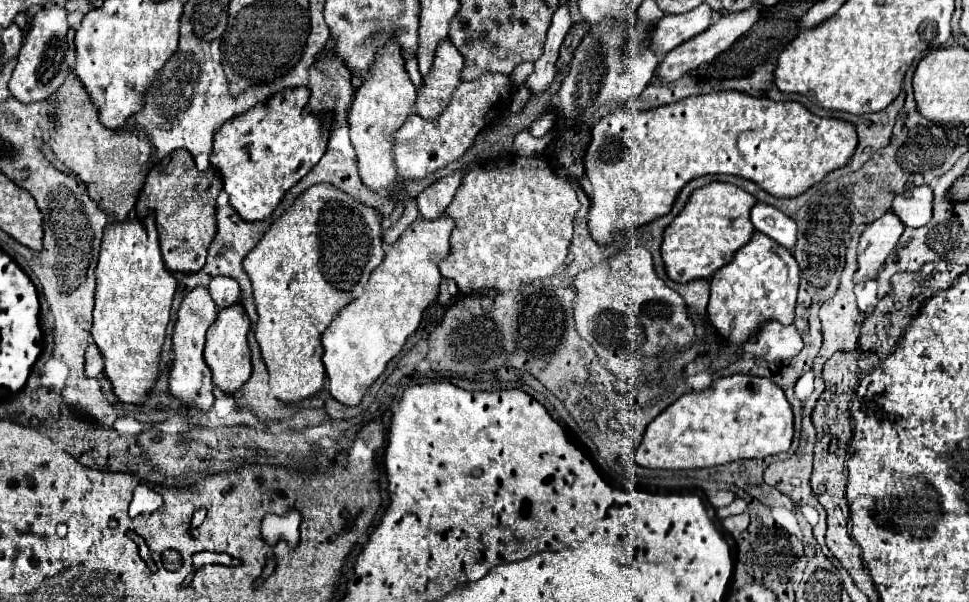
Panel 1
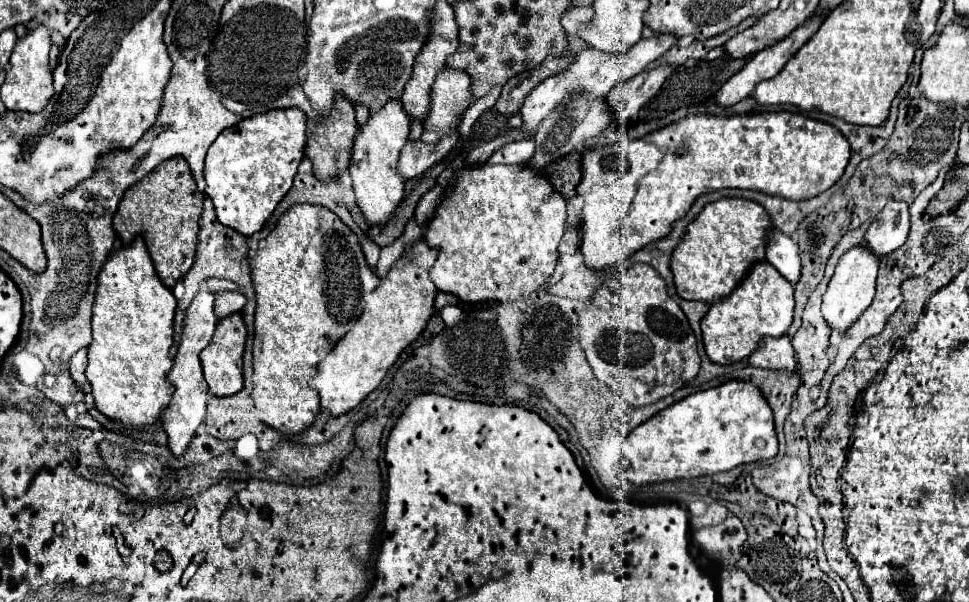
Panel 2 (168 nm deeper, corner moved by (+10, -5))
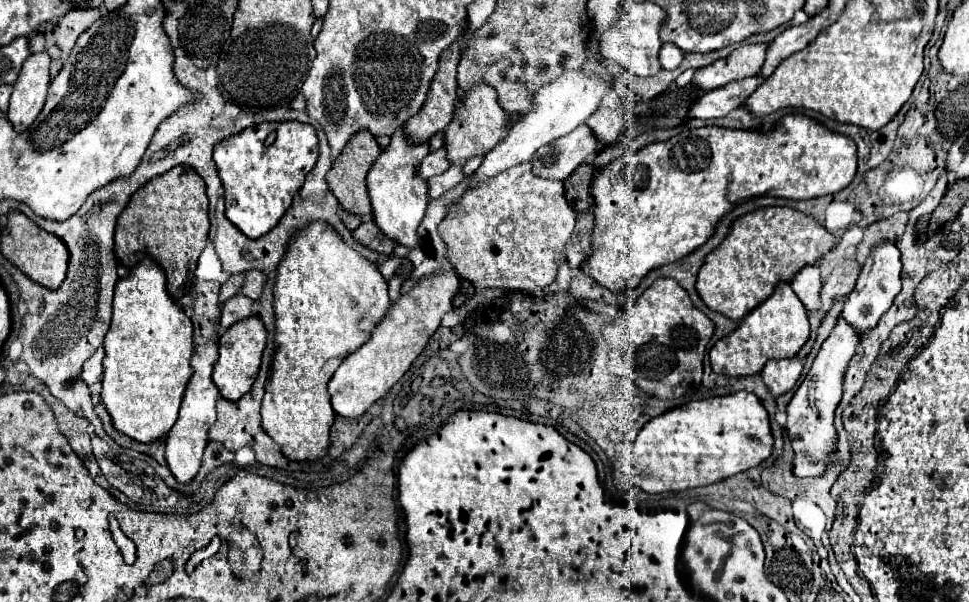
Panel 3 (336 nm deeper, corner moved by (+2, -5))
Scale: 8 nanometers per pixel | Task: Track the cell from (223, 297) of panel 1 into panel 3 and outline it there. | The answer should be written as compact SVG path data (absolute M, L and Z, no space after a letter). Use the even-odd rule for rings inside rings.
M235 295L229 301L225 301L221 307L221 321L219 321L221 327L227 329L237 321L247 319L251 315L251 307L253 307L253 301L247 299L245 295Z

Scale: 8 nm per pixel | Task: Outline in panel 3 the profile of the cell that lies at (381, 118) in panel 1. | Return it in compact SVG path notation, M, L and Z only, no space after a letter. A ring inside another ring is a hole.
M395 131L395 135L391 135L389 147L379 155L379 159L375 161L375 165L367 175L367 189L373 203L373 219L377 227L387 237L409 249L419 243L417 227L429 203L427 197L429 185L425 179L419 177L419 163L427 157L427 153L429 153L429 145L411 145L407 143L403 131Z

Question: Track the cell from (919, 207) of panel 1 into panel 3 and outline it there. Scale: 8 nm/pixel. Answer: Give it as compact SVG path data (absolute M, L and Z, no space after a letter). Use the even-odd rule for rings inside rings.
M889 241L889 243L881 243L877 249L871 251L871 255L867 257L865 265L863 265L863 271L859 275L859 281L857 281L857 287L851 291L851 295L847 297L845 305L843 305L843 311L841 311L841 317L851 325L851 329L859 335L859 339L869 331L873 329L881 315L891 307L891 303L895 301L895 295L901 291L901 279L899 279L899 273L901 273L901 253L899 249L895 247L895 241Z

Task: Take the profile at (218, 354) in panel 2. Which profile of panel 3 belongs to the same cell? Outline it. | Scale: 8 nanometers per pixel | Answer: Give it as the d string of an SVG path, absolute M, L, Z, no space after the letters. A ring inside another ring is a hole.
M255 315L231 325L219 337L219 359L213 367L213 383L217 385L221 397L225 397L229 401L237 401L251 389L253 381L257 379L265 343L267 343L267 331L263 327L263 321Z

